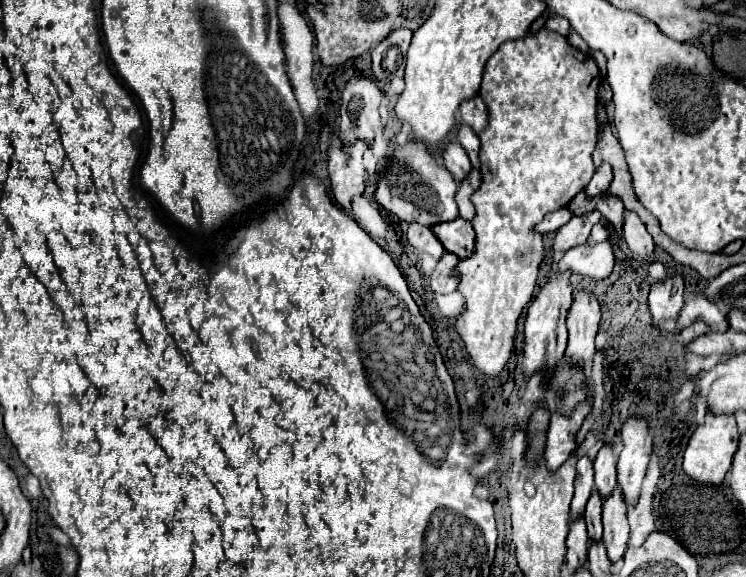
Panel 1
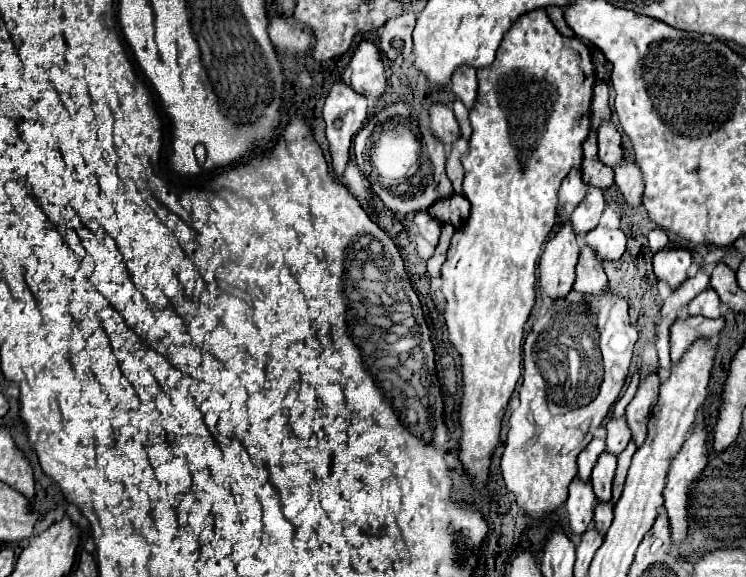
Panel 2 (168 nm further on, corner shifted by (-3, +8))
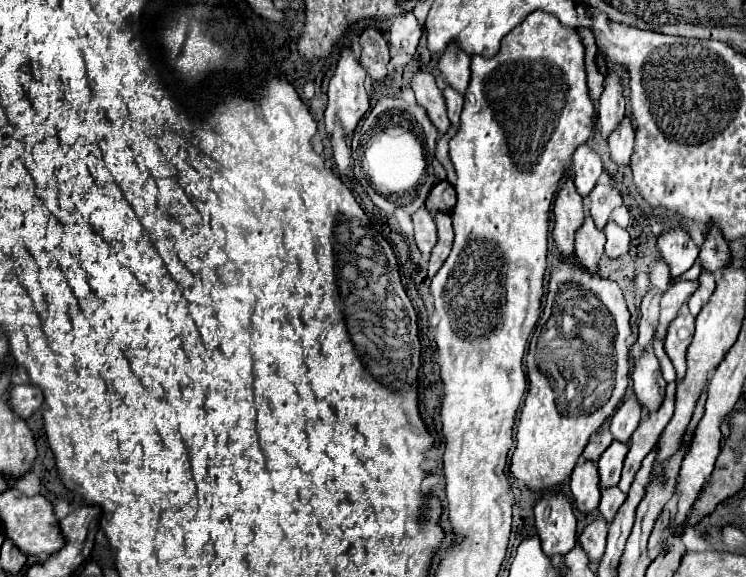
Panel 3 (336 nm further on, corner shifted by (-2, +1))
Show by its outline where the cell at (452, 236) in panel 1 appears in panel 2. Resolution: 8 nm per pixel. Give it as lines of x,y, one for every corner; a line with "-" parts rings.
452,196
452,200
438,200
428,208
428,214
440,220
440,224
452,224
454,228
462,228
464,220
470,216
470,202
464,196

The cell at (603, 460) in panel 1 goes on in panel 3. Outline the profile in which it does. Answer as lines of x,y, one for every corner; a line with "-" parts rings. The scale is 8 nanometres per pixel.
633,395
629,397
613,415
611,419
611,433
615,439
619,441
629,441
631,433
637,429
639,421
641,421
641,403
639,399

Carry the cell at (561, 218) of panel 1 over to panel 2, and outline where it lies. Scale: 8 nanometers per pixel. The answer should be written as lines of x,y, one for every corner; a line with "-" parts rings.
570,172
564,182
560,184
560,190
558,190
558,206
564,208
564,206
572,206
576,208
582,198
586,196
586,190
588,186
582,182
582,174
580,172

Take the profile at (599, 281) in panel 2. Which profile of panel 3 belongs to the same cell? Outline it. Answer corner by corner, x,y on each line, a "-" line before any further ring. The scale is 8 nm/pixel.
585,217
583,225
575,231
575,255
585,269
597,271
597,263
603,255
605,233
597,229
593,217

